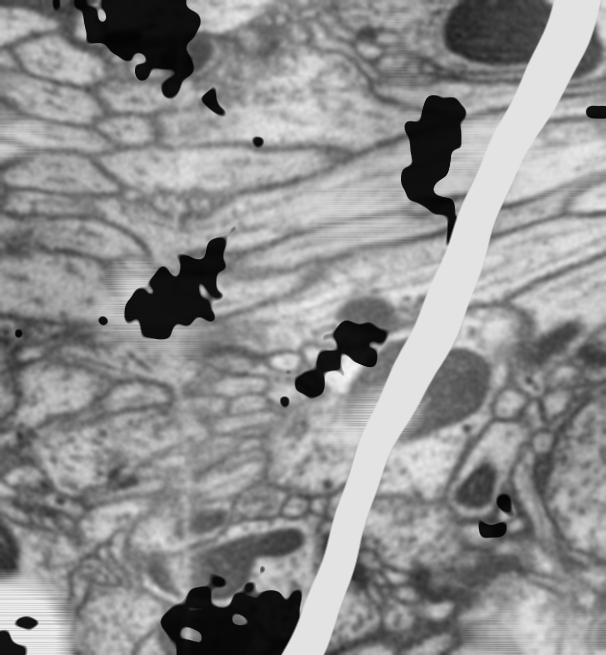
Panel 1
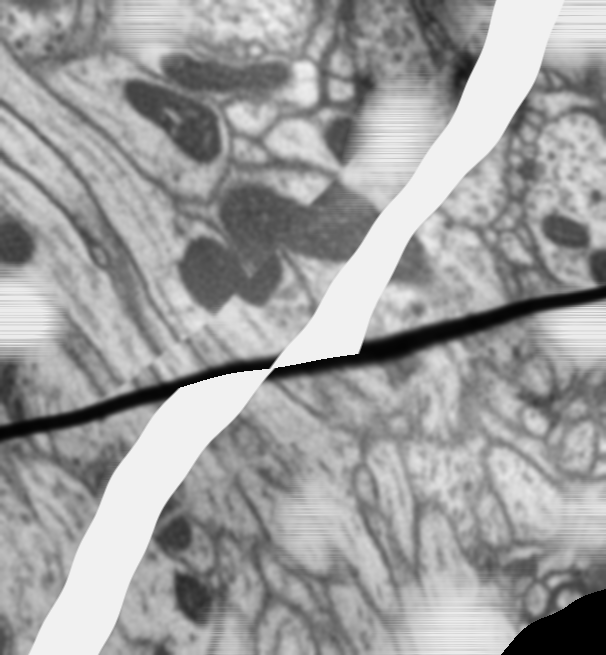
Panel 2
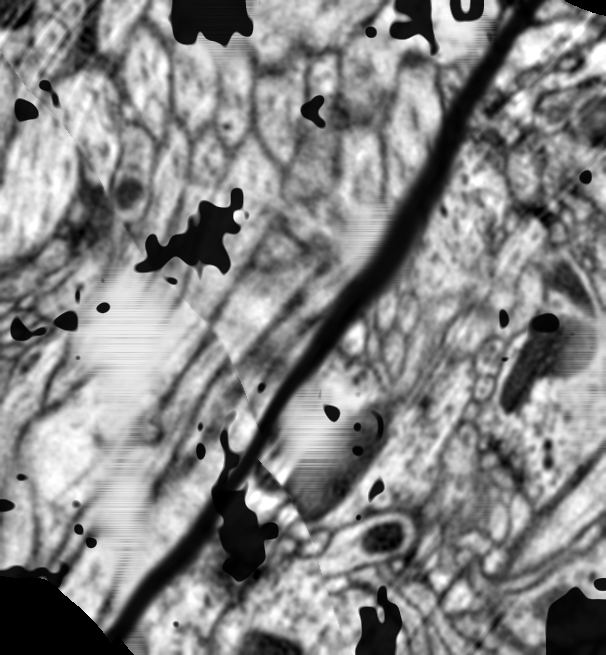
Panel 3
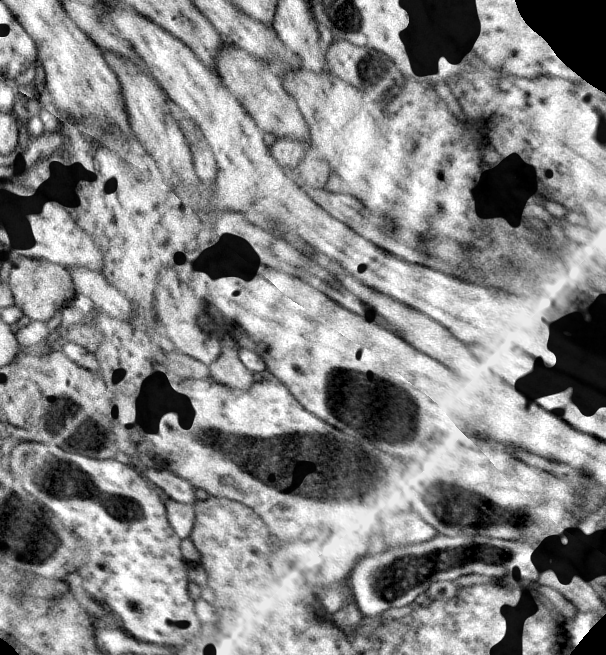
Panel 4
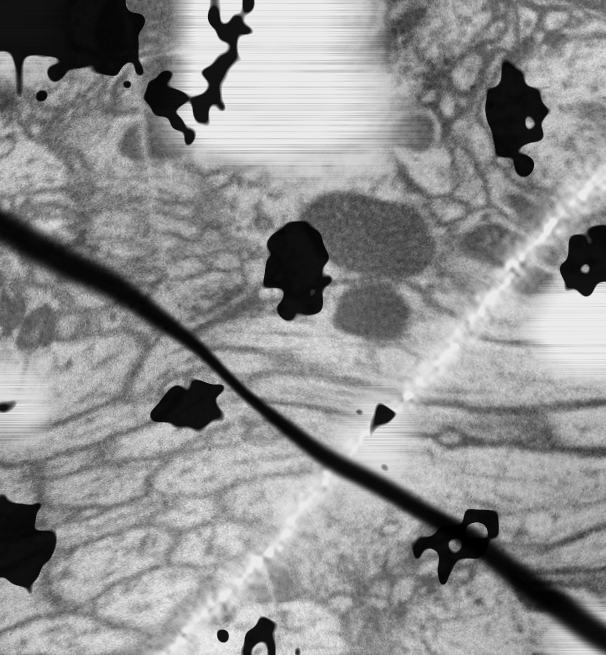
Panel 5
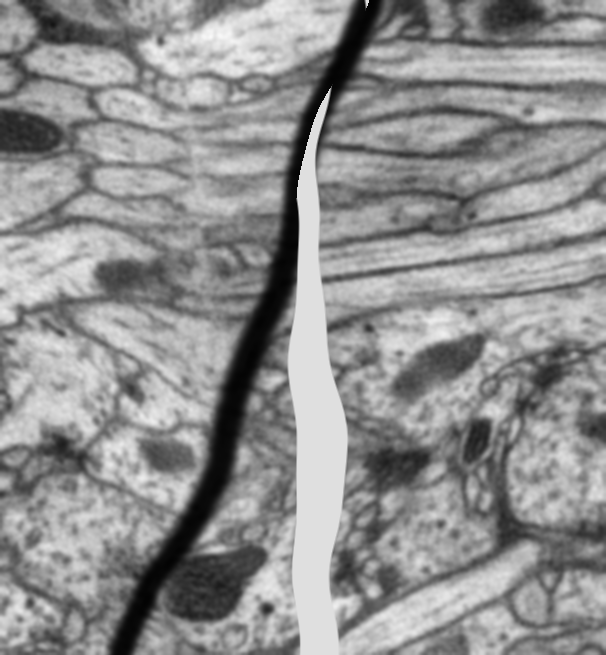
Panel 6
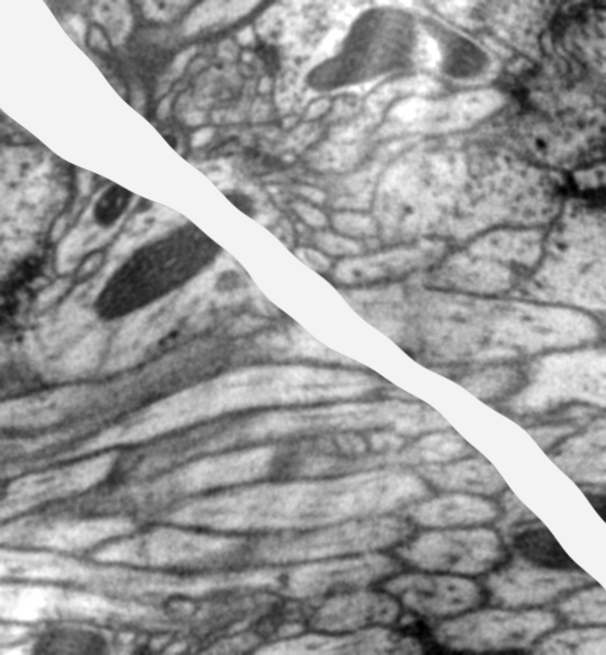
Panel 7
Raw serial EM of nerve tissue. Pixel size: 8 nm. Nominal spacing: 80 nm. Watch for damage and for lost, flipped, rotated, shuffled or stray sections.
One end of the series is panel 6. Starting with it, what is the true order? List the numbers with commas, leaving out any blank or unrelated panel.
6, 7, 3, 1, 5, 2, 4

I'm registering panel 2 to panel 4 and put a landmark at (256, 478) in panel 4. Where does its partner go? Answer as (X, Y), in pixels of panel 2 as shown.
(417, 241)

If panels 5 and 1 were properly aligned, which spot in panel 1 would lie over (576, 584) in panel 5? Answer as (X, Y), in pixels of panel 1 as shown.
(604, 78)

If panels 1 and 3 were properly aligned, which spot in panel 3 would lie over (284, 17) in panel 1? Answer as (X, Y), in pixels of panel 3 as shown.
(48, 240)

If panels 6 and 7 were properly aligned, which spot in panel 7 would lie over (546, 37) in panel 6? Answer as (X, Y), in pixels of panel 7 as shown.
(39, 627)

